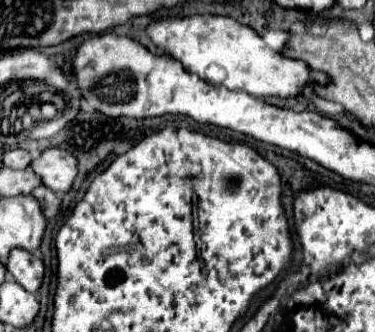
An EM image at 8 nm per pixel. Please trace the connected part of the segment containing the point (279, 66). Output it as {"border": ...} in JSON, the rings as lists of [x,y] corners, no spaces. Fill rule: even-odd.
{"border":[[[185,16],[185,18],[165,18],[151,22],[147,36],[153,44],[169,52],[175,60],[183,64],[187,72],[197,74],[209,84],[221,84],[229,90],[243,90],[255,98],[295,98],[311,84],[329,84],[329,76],[311,70],[307,62],[287,58],[271,50],[263,38],[249,26],[239,24],[227,16]]]}

